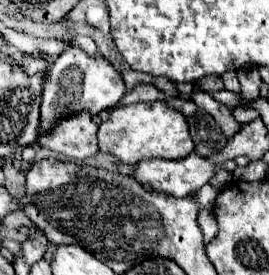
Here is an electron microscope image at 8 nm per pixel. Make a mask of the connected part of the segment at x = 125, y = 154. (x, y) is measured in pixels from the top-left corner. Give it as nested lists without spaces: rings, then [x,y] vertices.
[[[141,102],[123,108],[115,108],[109,120],[99,126],[99,150],[117,156],[123,164],[137,164],[143,158],[167,158],[179,160],[193,152],[195,144],[189,136],[189,126],[179,110],[171,110],[165,102]]]

